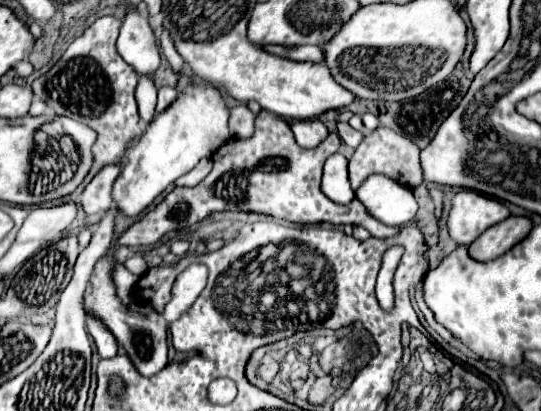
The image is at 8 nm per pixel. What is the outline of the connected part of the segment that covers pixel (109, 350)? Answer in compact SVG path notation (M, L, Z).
M88 316L88 332L92 334L98 354L102 358L114 358L118 354L118 344L116 344L114 336L110 332L106 332L106 328L102 328L102 324L98 324L98 320L94 320L92 316Z

